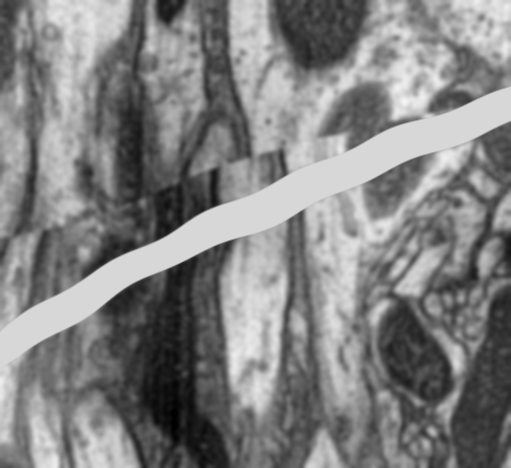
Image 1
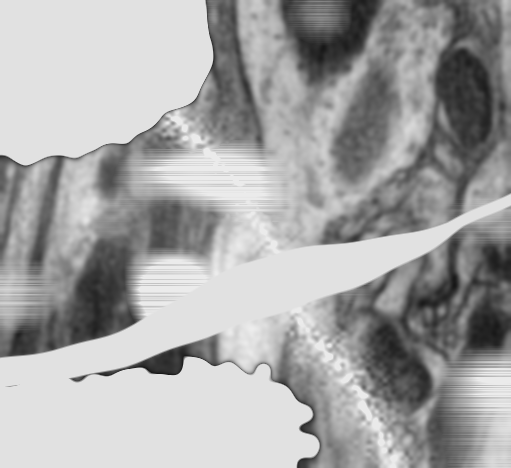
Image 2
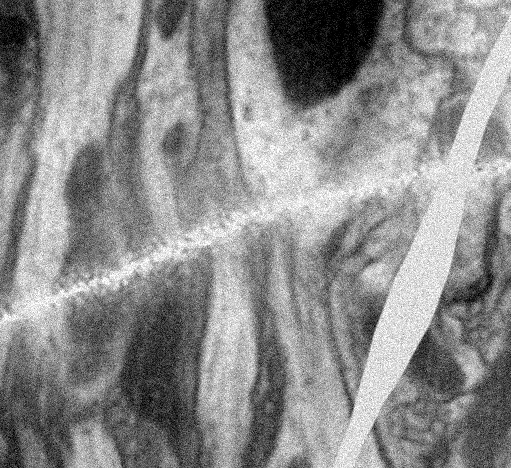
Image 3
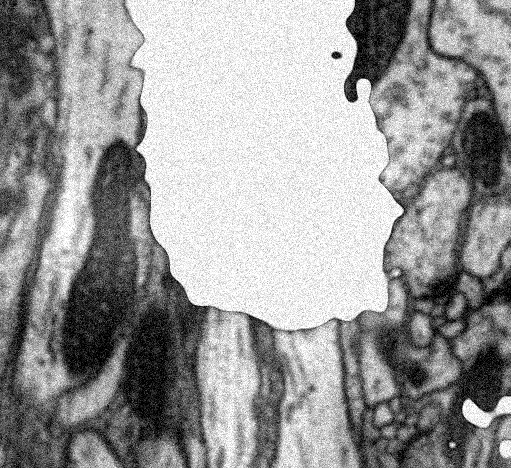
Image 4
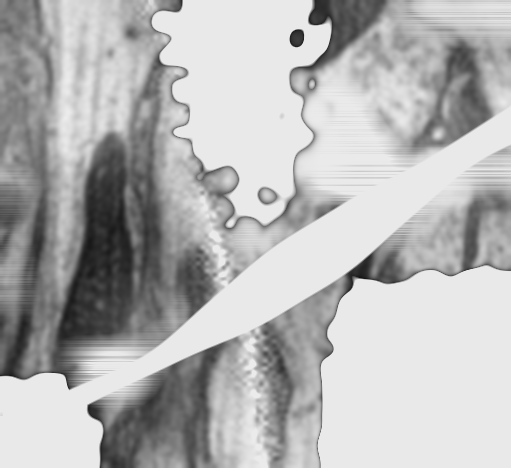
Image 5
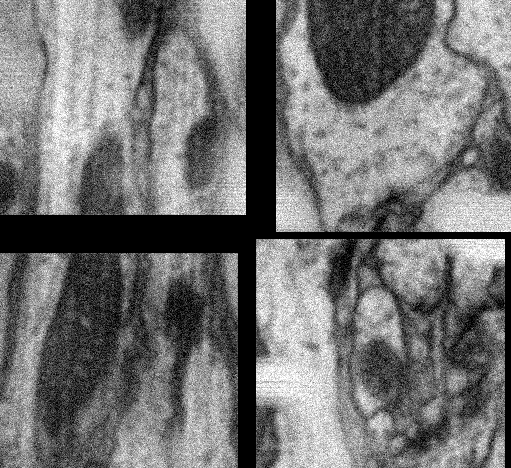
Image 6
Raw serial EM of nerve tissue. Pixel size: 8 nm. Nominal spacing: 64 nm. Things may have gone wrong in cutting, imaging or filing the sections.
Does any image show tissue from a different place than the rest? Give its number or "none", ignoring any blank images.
none

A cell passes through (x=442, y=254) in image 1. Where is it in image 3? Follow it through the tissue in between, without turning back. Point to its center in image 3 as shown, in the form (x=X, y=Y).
(x=381, y=276)

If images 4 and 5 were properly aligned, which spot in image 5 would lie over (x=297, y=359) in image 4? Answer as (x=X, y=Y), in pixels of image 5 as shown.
(x=306, y=369)

